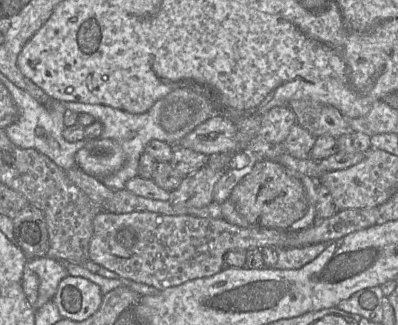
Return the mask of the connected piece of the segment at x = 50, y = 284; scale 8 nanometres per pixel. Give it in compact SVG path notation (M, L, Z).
M47 256L28 259L26 266L39 278L38 299L34 306L38 309L53 299L59 282L68 276L68 272L63 262Z

